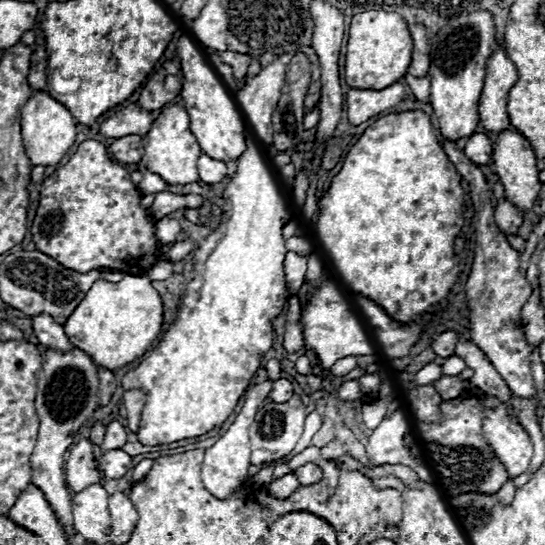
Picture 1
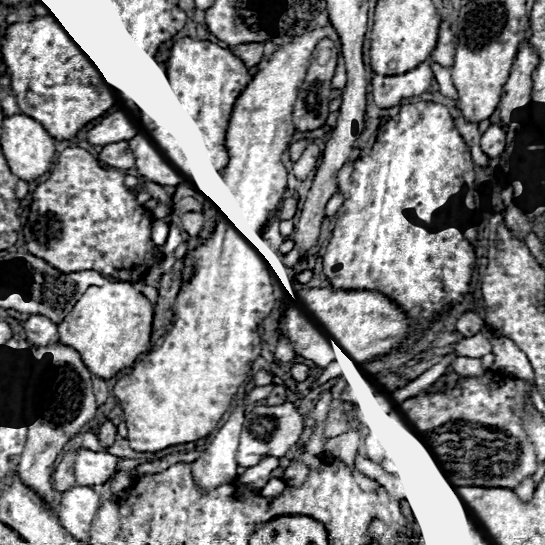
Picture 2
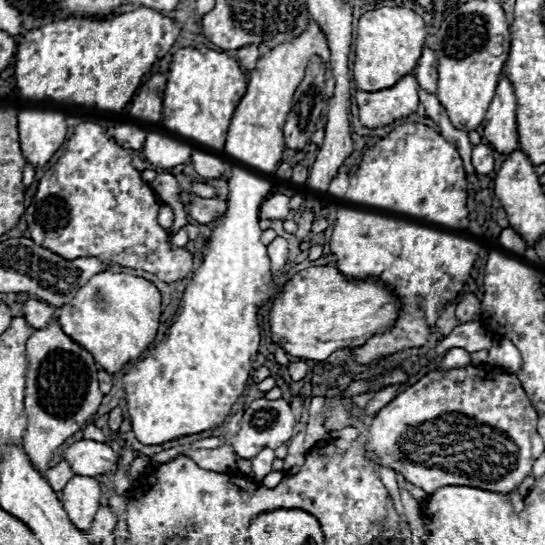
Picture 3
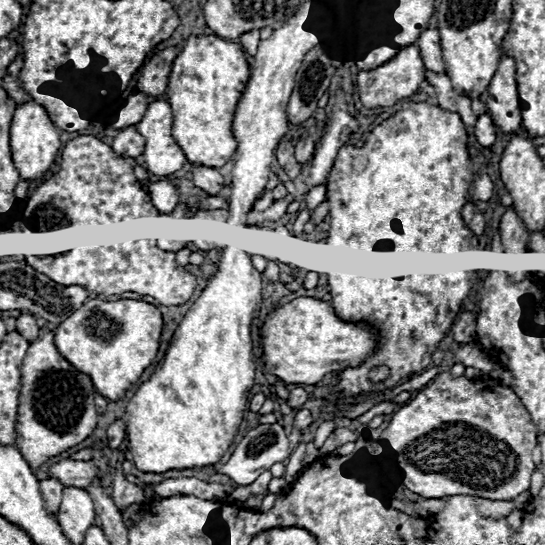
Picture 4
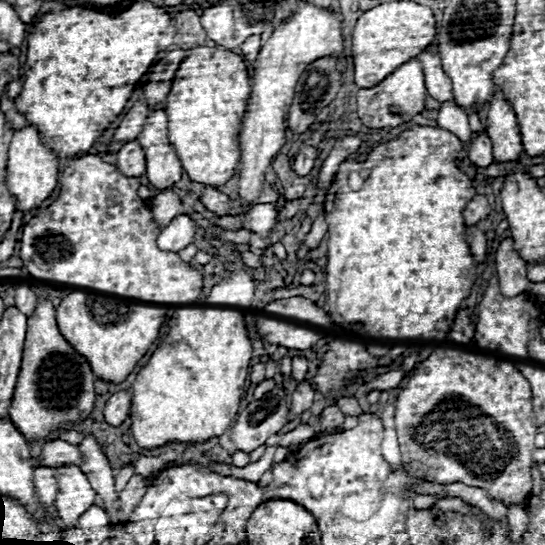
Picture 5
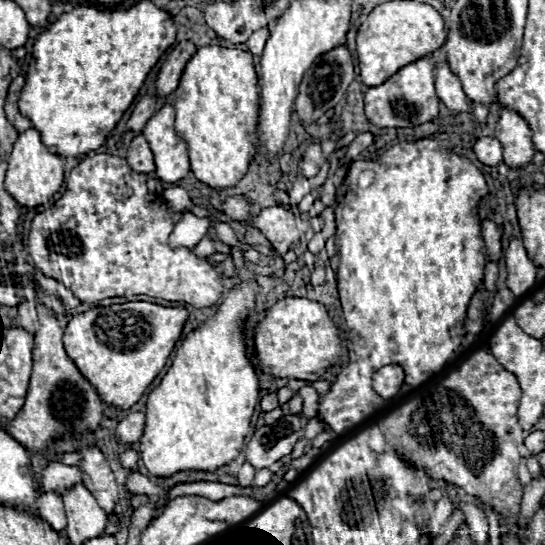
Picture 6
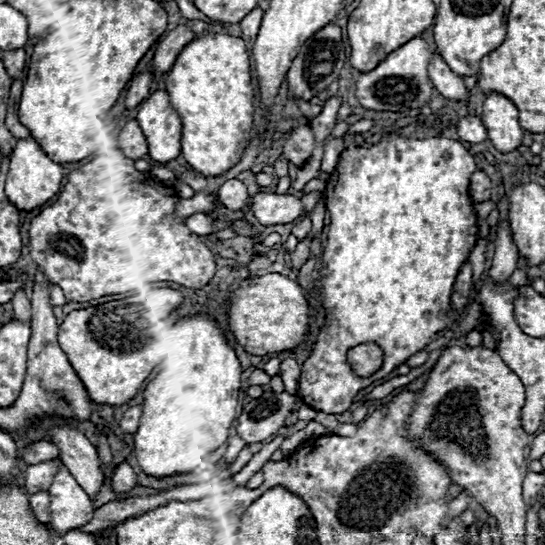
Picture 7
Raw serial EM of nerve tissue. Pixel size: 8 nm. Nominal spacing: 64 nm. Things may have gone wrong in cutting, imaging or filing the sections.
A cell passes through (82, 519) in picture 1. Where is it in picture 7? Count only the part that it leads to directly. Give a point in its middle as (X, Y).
(71, 508)

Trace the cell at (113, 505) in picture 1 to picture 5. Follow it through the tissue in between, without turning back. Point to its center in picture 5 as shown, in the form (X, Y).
(83, 541)

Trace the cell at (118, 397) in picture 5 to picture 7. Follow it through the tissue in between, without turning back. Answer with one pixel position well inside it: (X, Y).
(129, 424)

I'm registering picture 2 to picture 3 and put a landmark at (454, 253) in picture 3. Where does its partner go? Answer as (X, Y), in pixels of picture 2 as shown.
(450, 270)

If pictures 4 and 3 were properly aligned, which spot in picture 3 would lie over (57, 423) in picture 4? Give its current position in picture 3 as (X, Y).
(60, 407)

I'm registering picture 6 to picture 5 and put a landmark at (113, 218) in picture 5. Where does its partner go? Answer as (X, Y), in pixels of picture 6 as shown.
(121, 215)

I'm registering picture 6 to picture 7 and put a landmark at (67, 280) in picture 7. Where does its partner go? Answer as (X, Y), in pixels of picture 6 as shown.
(71, 281)

